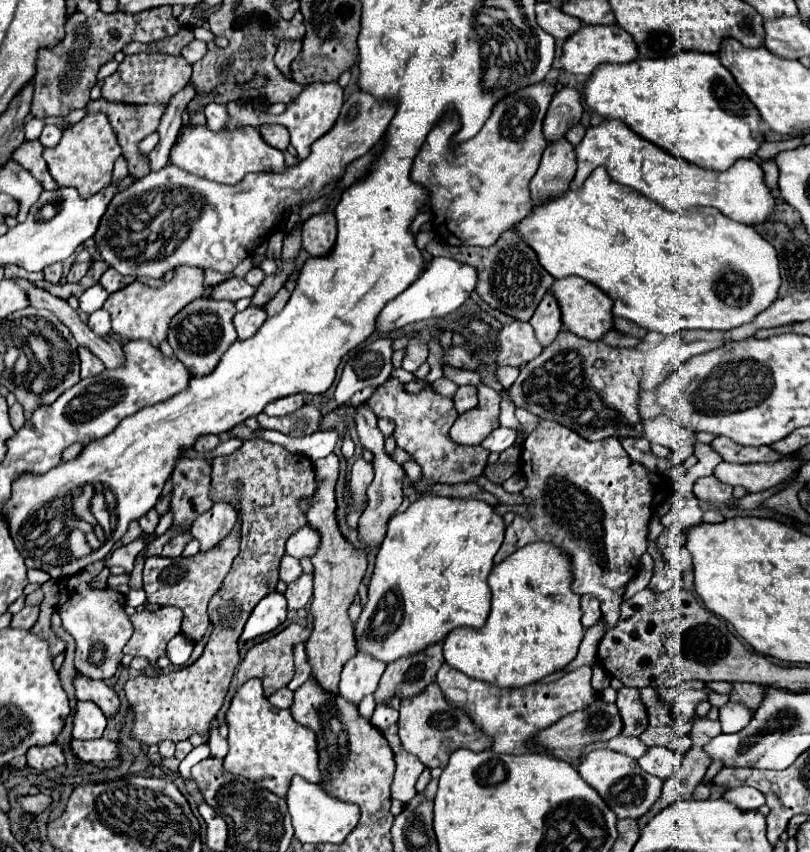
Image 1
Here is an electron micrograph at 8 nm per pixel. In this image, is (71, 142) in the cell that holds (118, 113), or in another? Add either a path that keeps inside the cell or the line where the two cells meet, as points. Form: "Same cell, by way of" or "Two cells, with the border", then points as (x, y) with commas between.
Two cells, with the border (88, 113), (92, 114), (101, 111), (108, 116), (109, 122), (121, 145), (122, 155)

